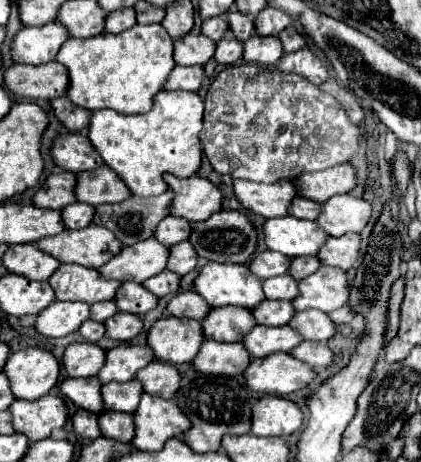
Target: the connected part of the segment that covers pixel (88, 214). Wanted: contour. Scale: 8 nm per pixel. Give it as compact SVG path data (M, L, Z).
M74 202L60 212L62 212L64 228L68 228L68 230L86 228L92 222L92 216L94 216L94 208L88 206L88 204L80 204L80 202Z

